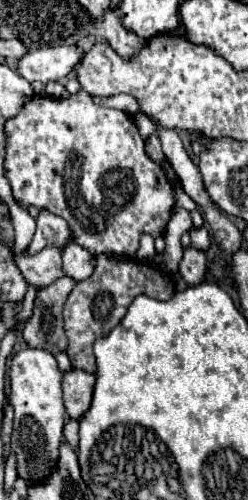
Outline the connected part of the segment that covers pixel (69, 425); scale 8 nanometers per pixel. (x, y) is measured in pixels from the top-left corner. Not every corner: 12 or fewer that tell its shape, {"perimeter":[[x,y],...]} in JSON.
{"perimeter":[[67,419],[63,435],[77,453],[79,423]]}

